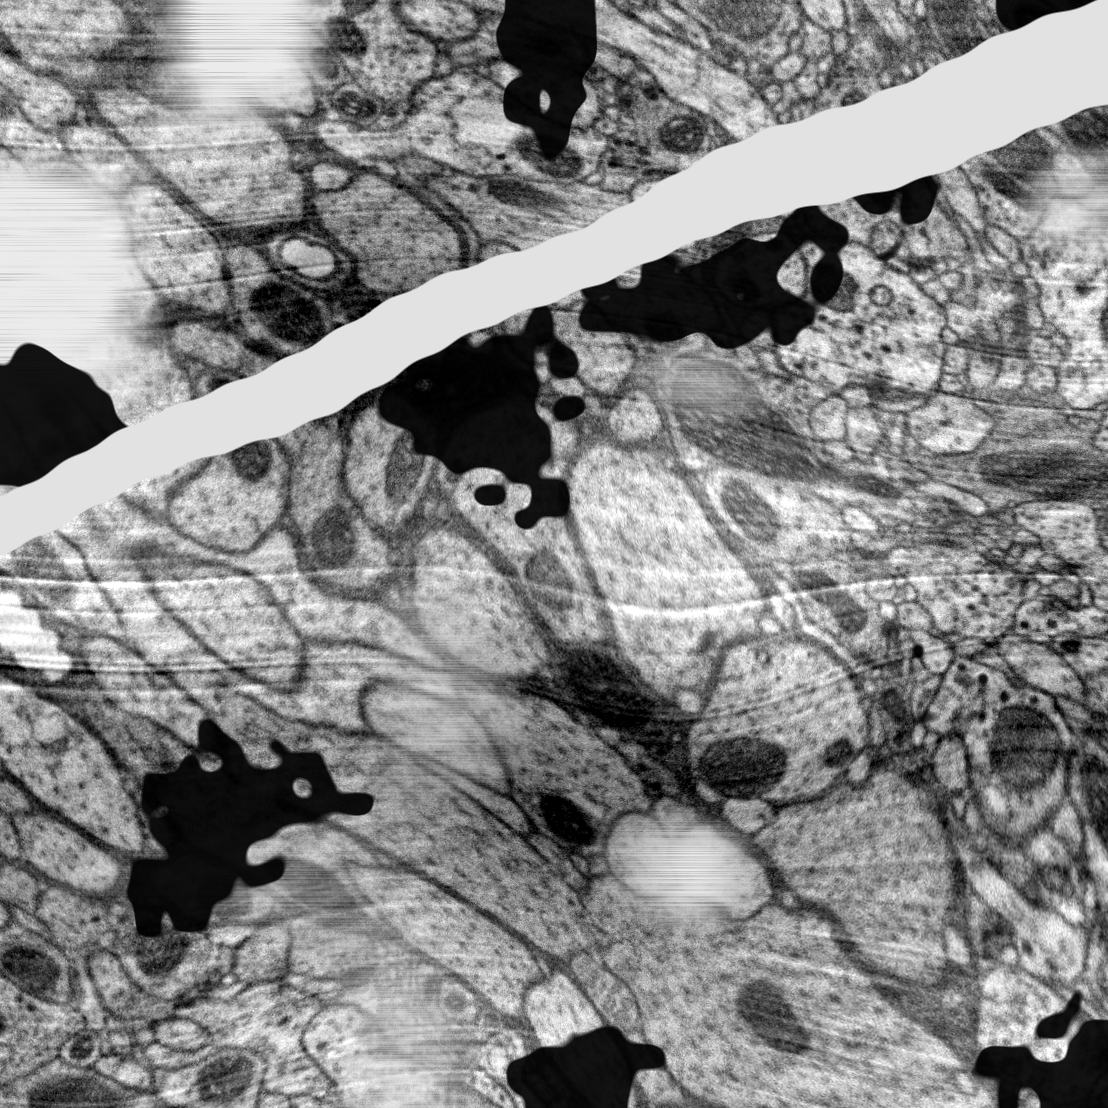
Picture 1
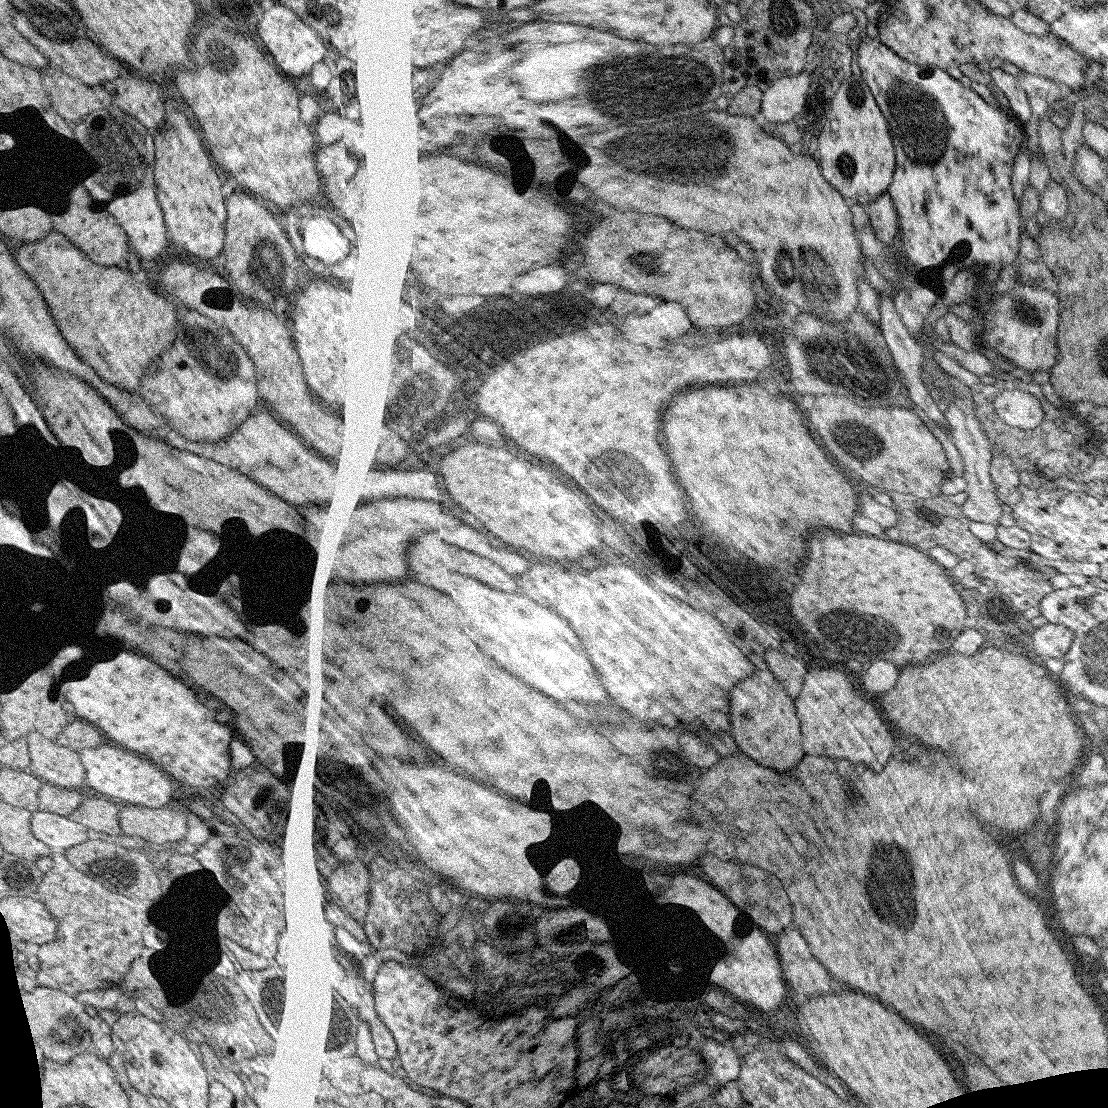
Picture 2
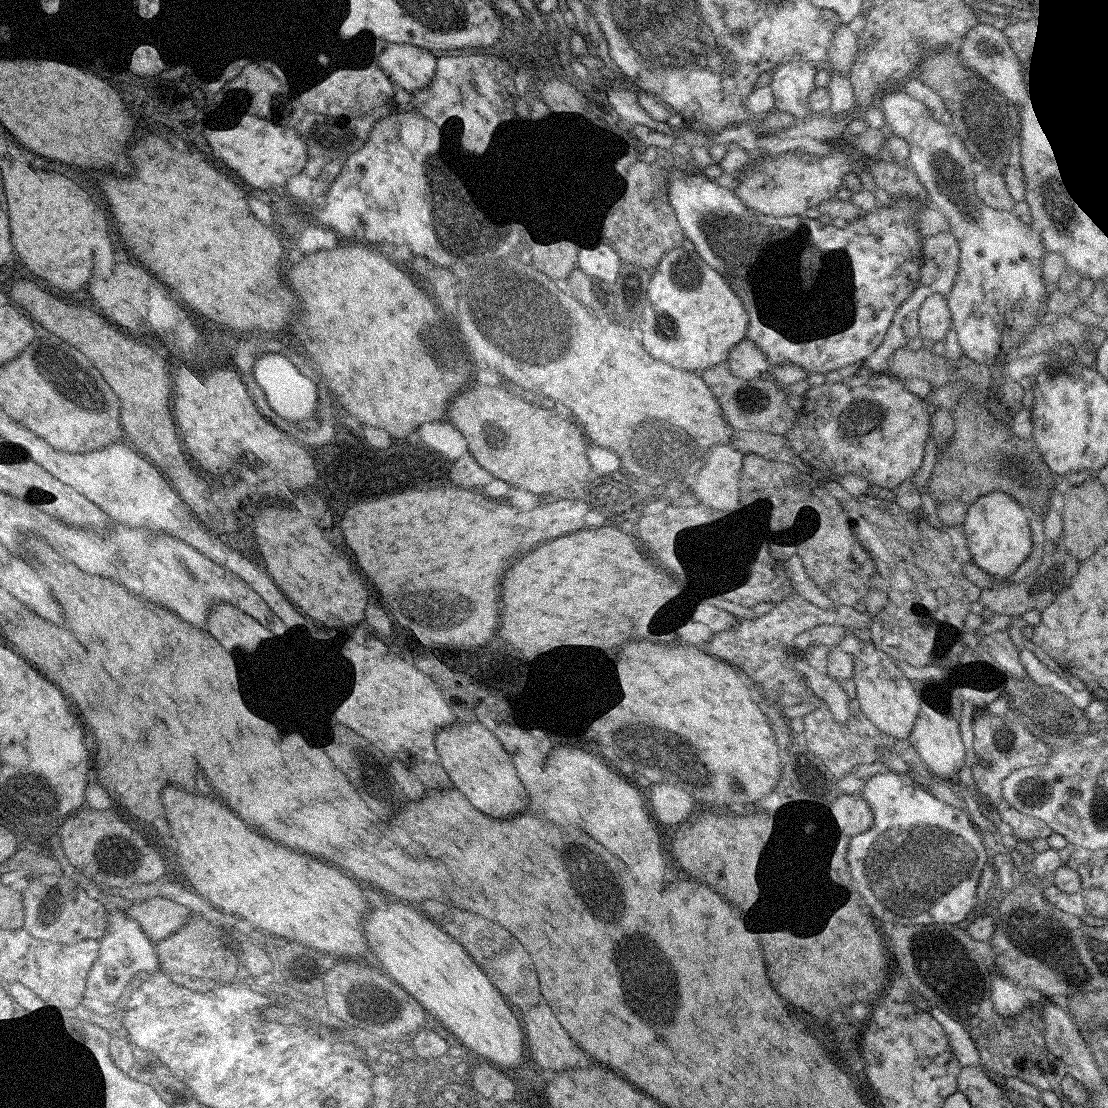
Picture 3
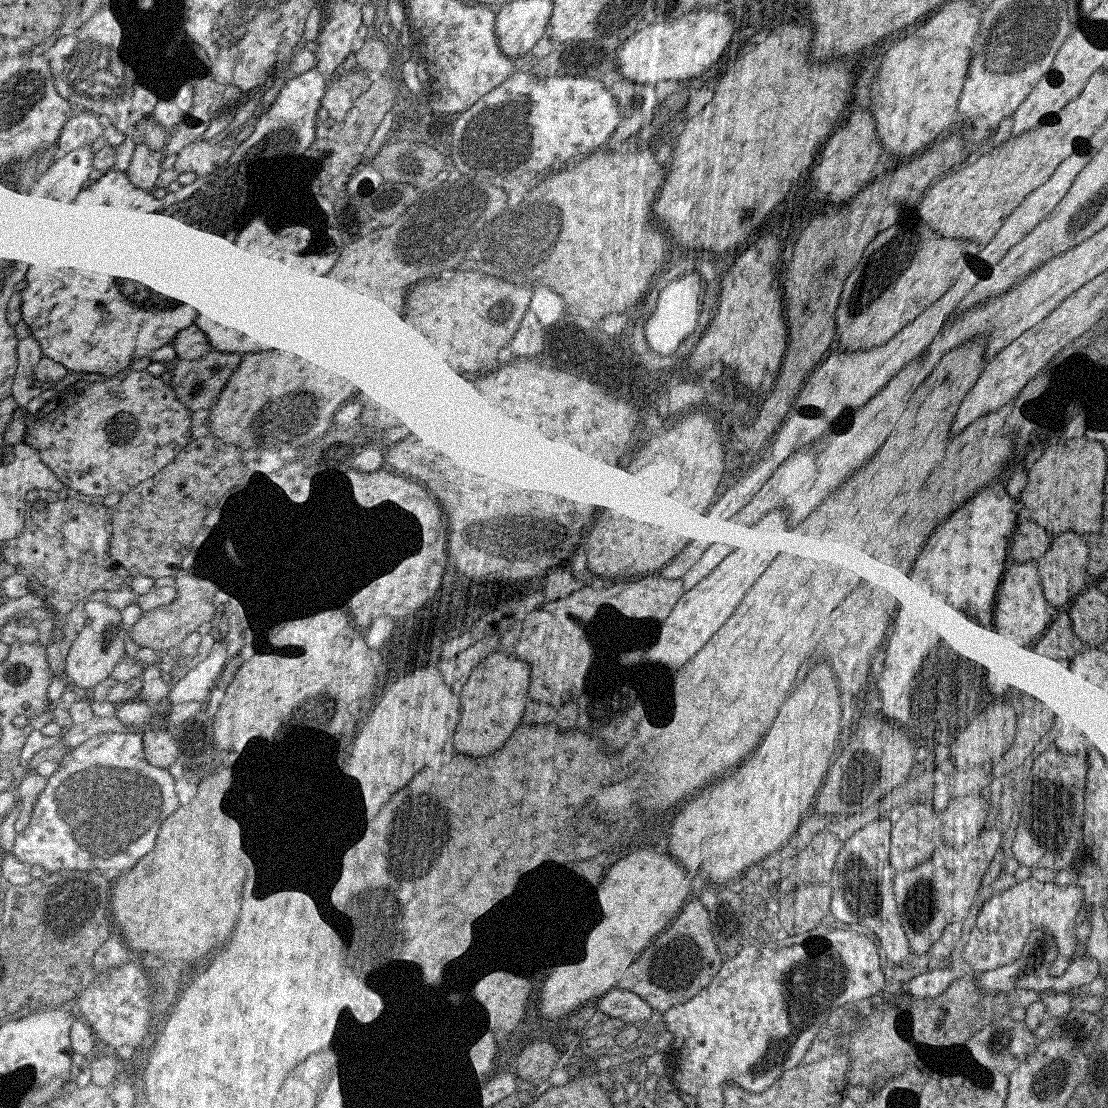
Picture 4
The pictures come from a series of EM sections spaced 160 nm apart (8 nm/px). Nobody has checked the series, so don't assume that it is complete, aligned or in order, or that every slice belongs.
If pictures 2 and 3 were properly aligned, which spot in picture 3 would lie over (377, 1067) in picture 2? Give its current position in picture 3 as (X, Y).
(132, 1086)

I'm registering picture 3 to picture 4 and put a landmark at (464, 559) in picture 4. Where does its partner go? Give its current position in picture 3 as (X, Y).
(498, 630)

